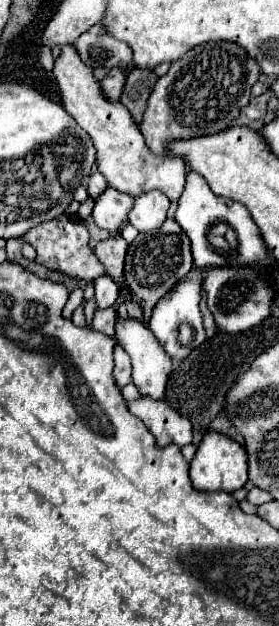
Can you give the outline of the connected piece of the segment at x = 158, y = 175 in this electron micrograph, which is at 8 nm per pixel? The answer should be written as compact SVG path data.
M73 45L61 47L61 57L55 61L53 75L61 89L63 107L77 121L77 125L85 129L87 135L93 139L93 145L97 149L97 161L95 161L97 169L103 173L103 177L111 187L129 193L133 197L153 189L163 191L171 201L177 201L181 197L181 191L185 187L185 175L187 175L185 161L171 155L151 153L141 131L131 121L127 107L123 107L119 101L111 103L103 97L99 89L99 81L93 77L91 67L87 67L79 59Z

